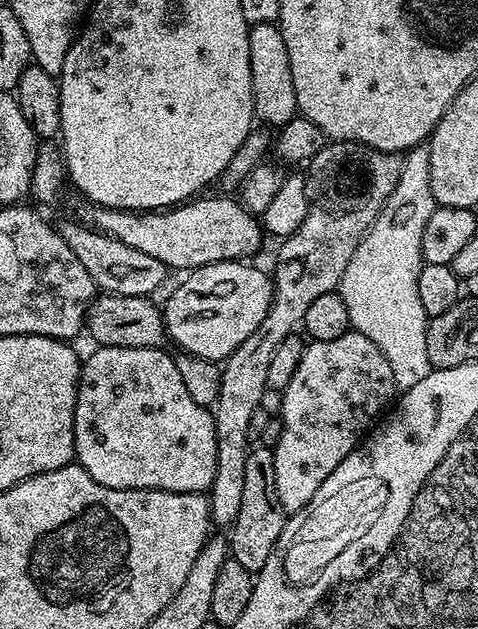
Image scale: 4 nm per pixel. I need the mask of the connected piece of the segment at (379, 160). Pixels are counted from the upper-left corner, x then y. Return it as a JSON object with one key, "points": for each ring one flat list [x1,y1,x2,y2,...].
{"points":[[331,141,325,147,320,149,306,164,305,174,307,176,307,192,309,193,309,213,305,217,305,221,301,225,301,229,297,229,297,233,293,233,288,239,282,240,279,246,279,260,275,263,275,271,273,270,273,282,275,284,275,292,271,298,271,308,265,317,265,321,261,321,261,325,257,325,257,329,253,329,253,333,249,333,249,337,245,337,245,341,241,341,241,345,237,345,237,349,222,364,221,370,221,389,219,390,219,402,214,408,215,416,215,432,217,433,217,473,213,477,213,485,209,492,209,502,211,505,211,522,216,528,230,528,235,522,237,513,241,509,241,497,245,493,245,461,249,450,249,440,252,438,249,433,249,421,253,417,255,411,260,410,263,394,268,394,267,378,269,377,269,361,273,361,273,353,277,353,279,347,284,346,288,342,287,339,296,330,300,330,305,313,309,309,309,305,313,305,313,301,317,301,317,297,325,297,325,293,335,291,339,286,341,277,345,273,345,265,349,265,349,257,353,257,353,253,357,253,357,245,361,245,361,241,366,237,367,230,373,225,373,221,381,213,381,209,386,205,387,199,393,193,393,189,397,189,397,181,401,177,401,169,403,168,403,160,398,154,388,153,385,151,375,151,372,147,366,147,364,143,341,143]]}

